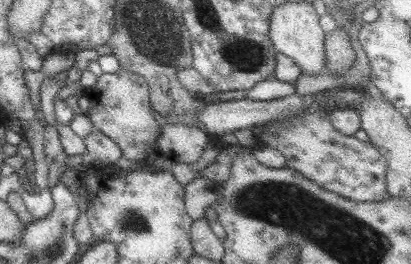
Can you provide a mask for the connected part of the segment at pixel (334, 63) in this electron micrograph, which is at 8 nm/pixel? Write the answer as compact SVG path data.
M337 25L332 31L325 33L324 51L326 59L326 69L332 75L340 75L352 65L355 53L350 47L348 35L342 25Z

